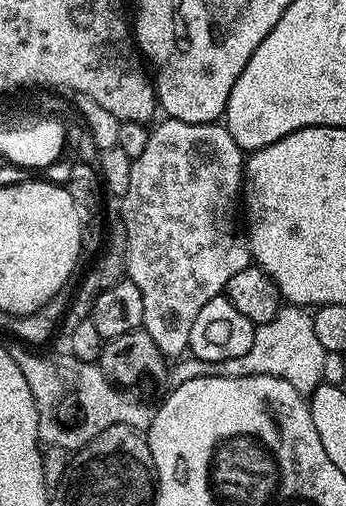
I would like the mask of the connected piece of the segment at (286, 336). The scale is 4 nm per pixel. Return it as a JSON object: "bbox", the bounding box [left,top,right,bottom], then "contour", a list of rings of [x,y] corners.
{"bbox":[210,306,326,394],"contour":[[[282,306],[272,321],[255,327],[254,341],[248,354],[213,362],[214,368],[210,368],[210,372],[219,372],[221,376],[271,376],[288,382],[300,393],[309,394],[324,383],[326,353],[316,338],[313,315],[298,306]]]}

